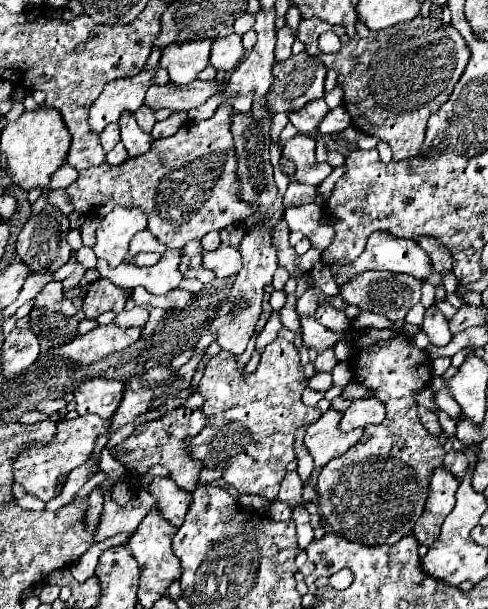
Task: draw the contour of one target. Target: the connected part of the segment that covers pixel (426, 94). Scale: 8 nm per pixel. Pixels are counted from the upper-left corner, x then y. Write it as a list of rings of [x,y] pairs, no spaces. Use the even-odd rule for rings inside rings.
[[[414,17],[408,23],[384,31],[372,31],[364,23],[356,23],[356,37],[342,35],[340,25],[324,23],[322,19],[302,19],[296,37],[306,45],[308,55],[321,54],[318,37],[334,31],[342,47],[334,55],[320,55],[328,69],[338,73],[338,83],[344,91],[342,107],[350,113],[352,125],[366,135],[376,135],[392,147],[392,161],[404,161],[420,153],[426,123],[450,97],[464,67],[468,65],[468,47],[462,35],[438,17]],[[344,63],[352,71],[342,71]]]

